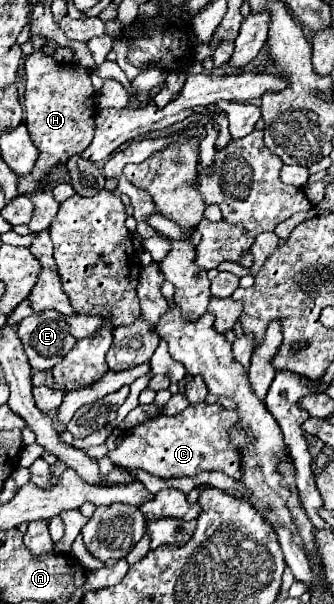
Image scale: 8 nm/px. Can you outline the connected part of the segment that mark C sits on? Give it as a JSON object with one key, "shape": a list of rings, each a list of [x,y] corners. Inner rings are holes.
{"shape":[[[203,402],[190,405],[185,412],[177,416],[159,414],[157,418],[131,428],[123,434],[121,444],[107,456],[115,466],[141,468],[159,478],[199,476],[201,472],[217,470],[239,480],[239,451],[230,446],[229,436],[237,420],[239,417],[234,410],[225,410],[219,404]]]}

